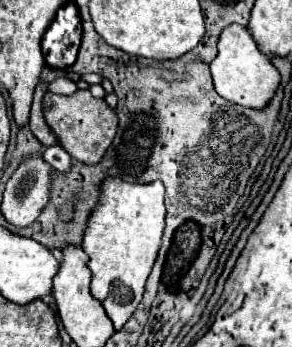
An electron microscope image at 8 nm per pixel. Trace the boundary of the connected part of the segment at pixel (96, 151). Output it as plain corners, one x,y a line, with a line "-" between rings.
76,90
70,96
46,92
42,100
42,114
56,134
60,146
76,160
84,164
98,164
114,140
118,128
116,112
106,104
104,98
94,98
88,90

